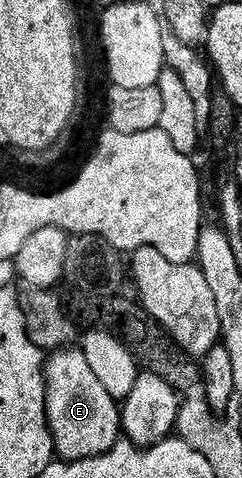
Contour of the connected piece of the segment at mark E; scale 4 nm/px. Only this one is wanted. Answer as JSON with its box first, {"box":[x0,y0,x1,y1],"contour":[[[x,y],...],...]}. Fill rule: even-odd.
{"box":[45,346,123,462],"contour":[[[68,346],[60,351],[54,351],[45,361],[45,413],[49,432],[53,436],[54,453],[65,462],[86,460],[92,456],[101,456],[105,452],[110,452],[123,436],[118,401],[113,400],[111,394],[106,391],[106,387],[96,378],[90,363],[77,346]]]}

